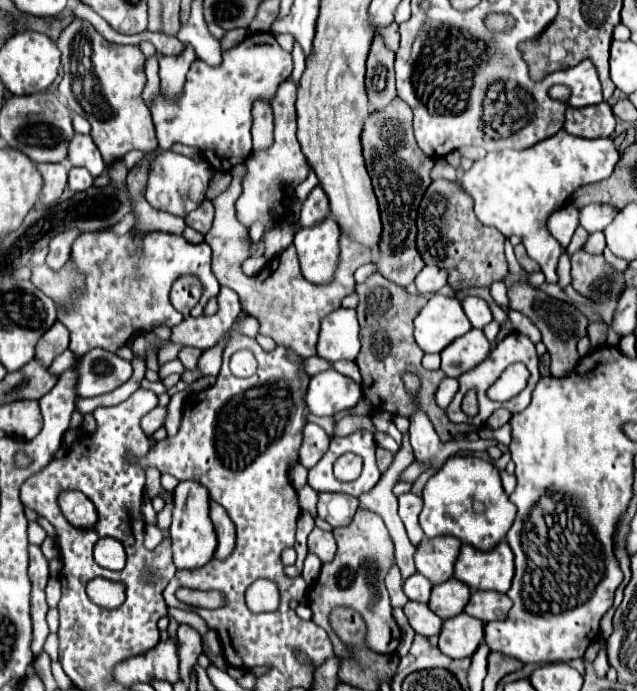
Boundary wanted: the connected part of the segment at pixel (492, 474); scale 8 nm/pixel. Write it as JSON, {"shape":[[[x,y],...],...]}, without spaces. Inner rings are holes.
{"shape":[[[453,455],[425,483],[419,523],[427,537],[453,535],[479,551],[491,551],[491,547],[495,547],[513,525],[515,513],[517,507],[509,501],[507,493],[503,491],[499,469],[493,463],[471,455]]]}

